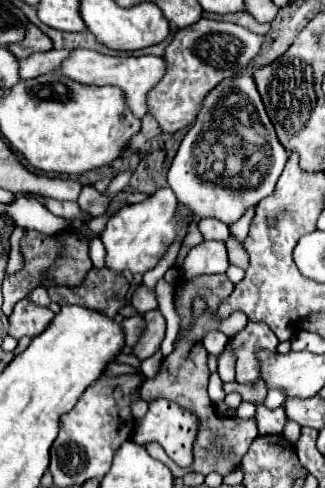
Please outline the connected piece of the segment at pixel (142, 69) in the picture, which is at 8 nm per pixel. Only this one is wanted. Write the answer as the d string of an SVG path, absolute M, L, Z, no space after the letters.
M74 49L72 55L62 63L58 73L66 75L78 83L86 83L86 85L116 85L116 87L120 87L126 93L130 111L138 117L144 117L146 115L146 97L152 91L152 87L156 87L156 83L164 77L166 61L162 57L154 57L154 55L110 57L110 55L90 51L90 49Z

